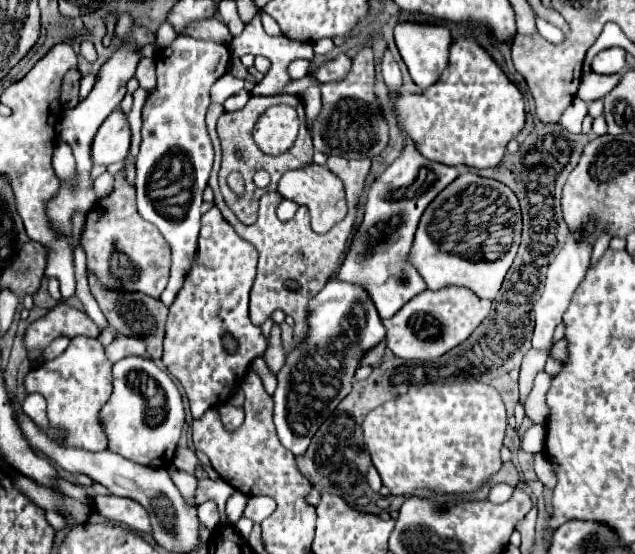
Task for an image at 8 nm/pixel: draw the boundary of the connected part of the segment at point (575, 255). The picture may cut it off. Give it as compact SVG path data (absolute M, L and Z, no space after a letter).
M568 235L566 245L562 247L562 251L558 253L558 257L550 263L548 273L546 273L546 281L544 281L544 291L540 295L540 299L534 303L534 333L532 333L532 347L538 351L546 351L548 353L548 361L546 361L546 373L548 375L556 375L562 369L562 361L552 357L552 345L554 345L554 329L558 323L562 323L562 315L568 309L568 301L572 301L572 293L574 289L580 285L580 281L584 281L584 273L590 265L590 253L592 253L592 245L588 243L580 243L578 237Z

